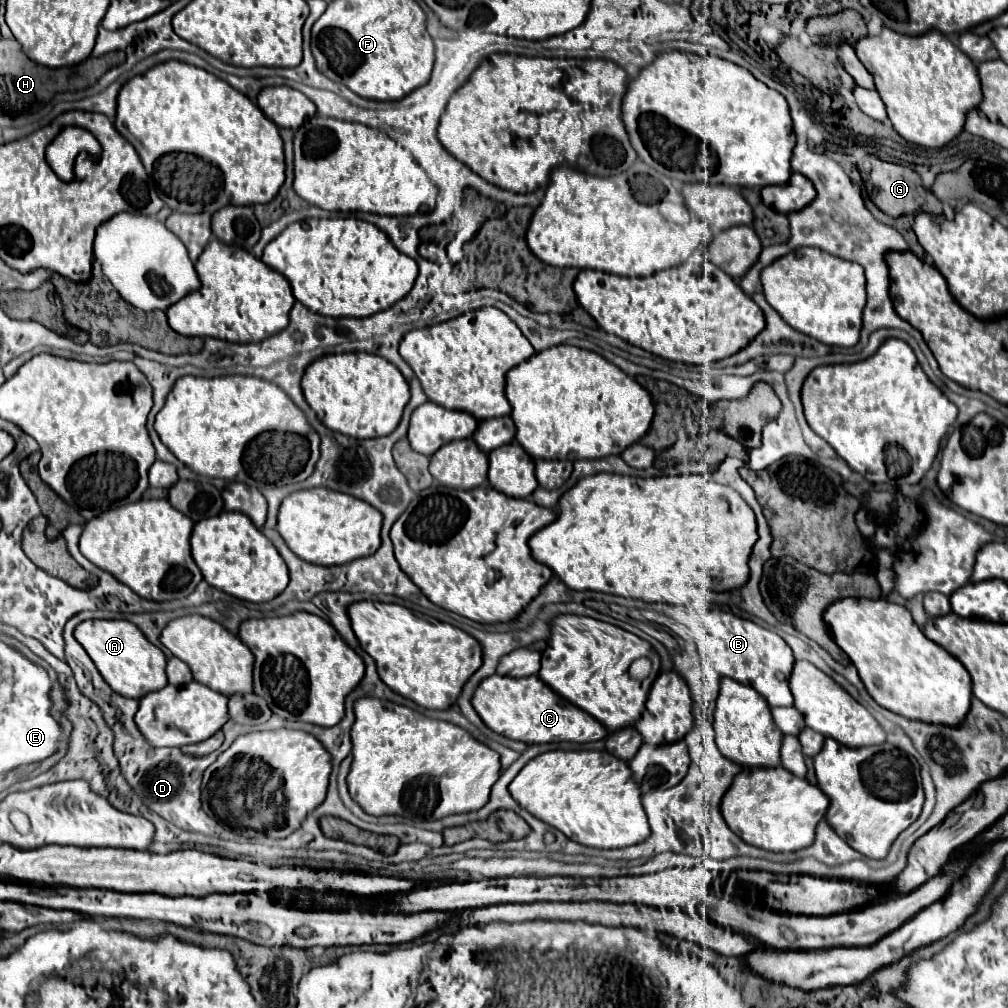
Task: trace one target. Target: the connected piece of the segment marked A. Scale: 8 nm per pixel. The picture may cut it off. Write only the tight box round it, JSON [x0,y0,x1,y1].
[74,621,166,699]

